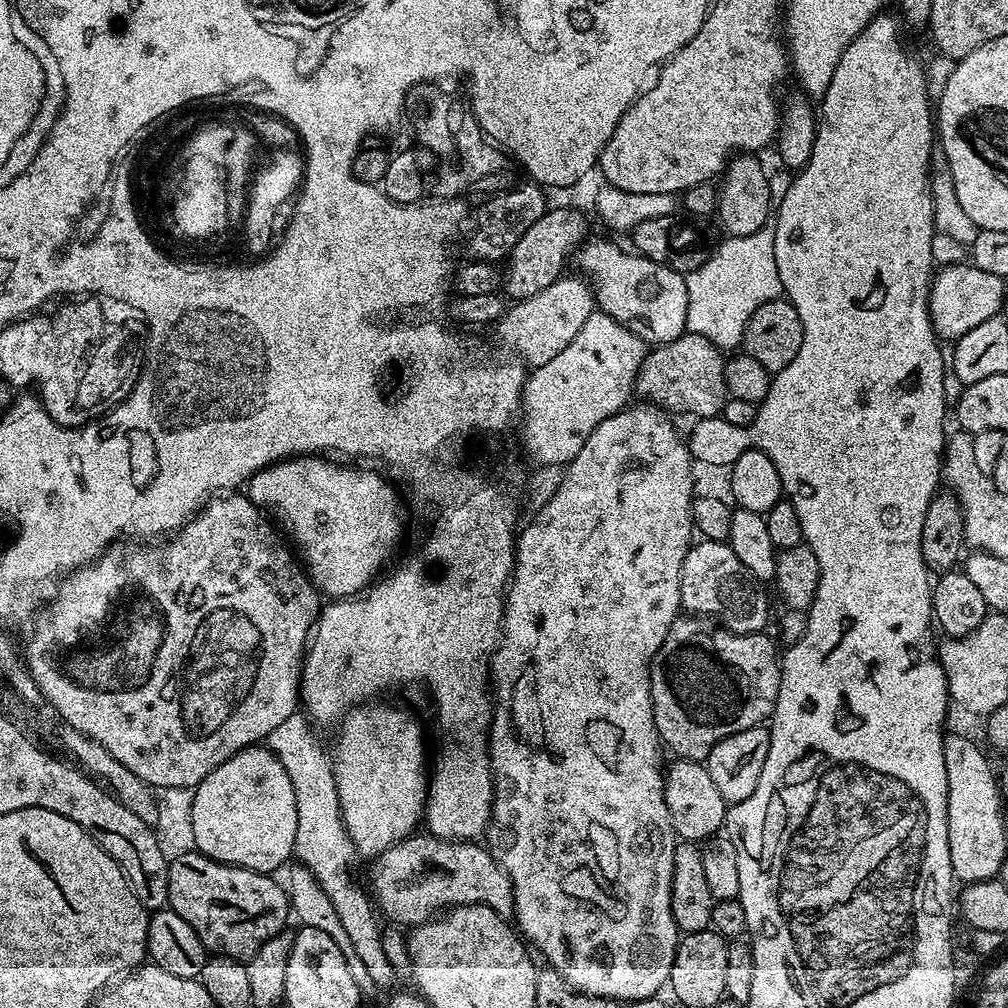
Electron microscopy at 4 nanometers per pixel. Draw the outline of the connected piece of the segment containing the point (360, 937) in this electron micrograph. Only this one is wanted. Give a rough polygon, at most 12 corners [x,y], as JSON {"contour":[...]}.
{"contour":[[295,712],[266,741],[294,788],[294,856],[367,976],[396,979],[371,897],[352,884],[329,755]]}

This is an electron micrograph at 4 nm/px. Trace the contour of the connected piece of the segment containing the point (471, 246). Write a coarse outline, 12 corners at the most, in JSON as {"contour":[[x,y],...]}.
{"contour":[[535,182],[492,196],[464,228],[473,260],[507,261],[549,211]]}

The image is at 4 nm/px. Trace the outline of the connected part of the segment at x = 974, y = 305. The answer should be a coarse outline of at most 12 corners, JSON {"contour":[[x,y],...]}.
{"contour":[[971,262],[933,275],[937,337],[955,342],[1001,315],[1005,277]]}

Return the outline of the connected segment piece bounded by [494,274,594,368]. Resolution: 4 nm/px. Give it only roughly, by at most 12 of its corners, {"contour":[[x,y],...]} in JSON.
{"contour":[[565,274],[515,301],[494,331],[525,365],[562,354],[594,310]]}

